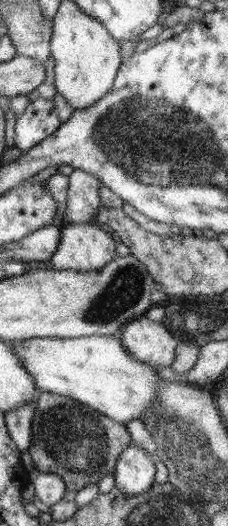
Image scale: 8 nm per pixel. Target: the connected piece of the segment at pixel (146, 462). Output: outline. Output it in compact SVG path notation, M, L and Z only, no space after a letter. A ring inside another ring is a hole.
M132 440L116 461L115 485L129 496L144 493L155 482L155 464L148 453Z

